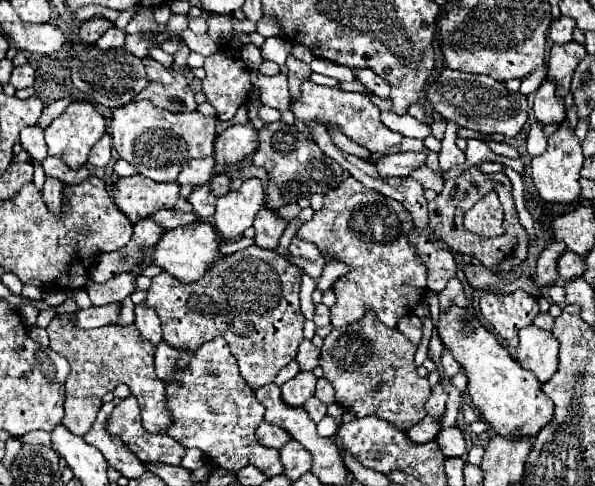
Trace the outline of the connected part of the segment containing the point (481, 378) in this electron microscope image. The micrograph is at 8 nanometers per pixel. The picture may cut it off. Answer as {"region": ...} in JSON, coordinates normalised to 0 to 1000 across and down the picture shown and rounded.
{"region":[[[773,630],[756,634],[756,642],[739,646],[736,683],[746,712],[760,720],[770,749],[783,761],[787,811],[834,893],[850,901],[897,901],[928,868],[931,831],[914,815],[904,778],[891,761],[877,761],[877,753],[854,728],[850,716],[840,712],[830,687],[824,687],[800,650],[787,646]]]}

